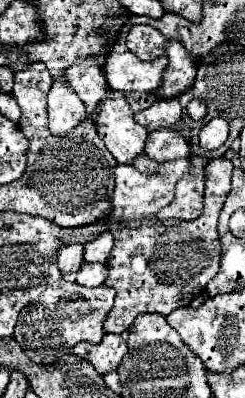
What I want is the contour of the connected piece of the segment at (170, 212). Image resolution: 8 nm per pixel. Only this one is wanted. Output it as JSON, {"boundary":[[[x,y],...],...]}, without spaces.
{"boundary":[[[190,157],[192,159],[192,169],[182,177],[182,181],[176,185],[176,199],[172,205],[164,207],[158,217],[180,217],[180,219],[194,219],[200,215],[202,209],[202,181],[204,181],[204,165],[208,163],[206,159],[200,157]]]}

